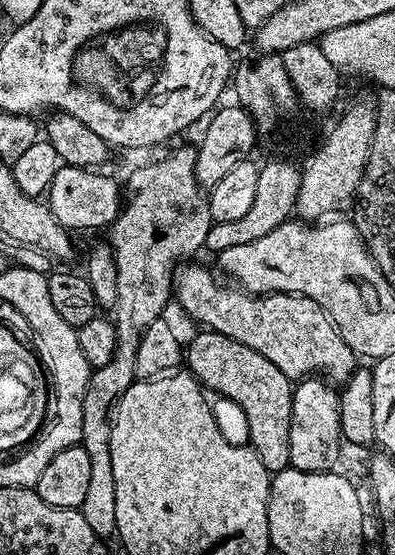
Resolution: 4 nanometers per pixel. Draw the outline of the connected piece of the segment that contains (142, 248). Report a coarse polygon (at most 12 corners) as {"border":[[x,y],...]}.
{"border":[[182,144],[124,180],[108,229],[116,350],[84,390],[80,511],[117,533],[112,422],[140,338],[215,224]]}

